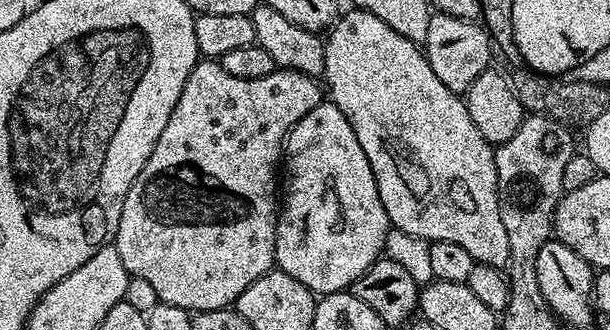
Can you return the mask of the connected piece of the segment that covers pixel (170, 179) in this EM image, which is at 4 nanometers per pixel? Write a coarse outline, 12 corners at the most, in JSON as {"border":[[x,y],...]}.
{"border":[[202,59],[112,241],[194,313],[275,268],[280,162],[323,104]]}

